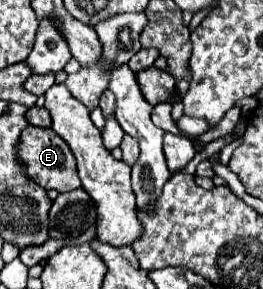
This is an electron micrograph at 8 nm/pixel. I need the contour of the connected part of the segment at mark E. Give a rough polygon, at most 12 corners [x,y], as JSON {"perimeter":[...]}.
{"perimeter":[[29,125],[17,155],[59,193],[81,187],[75,157],[53,129]]}

